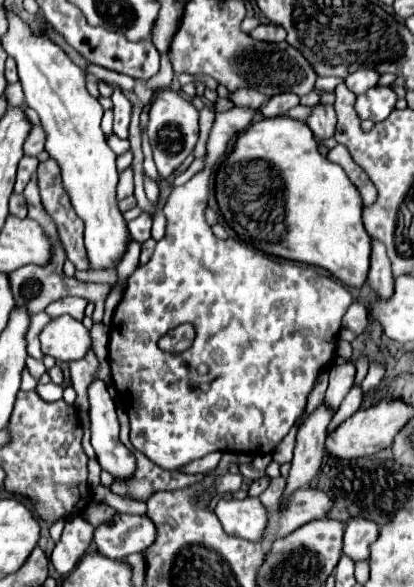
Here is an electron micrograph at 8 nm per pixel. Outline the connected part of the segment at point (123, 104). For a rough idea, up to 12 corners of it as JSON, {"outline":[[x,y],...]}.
{"outline":[[114,89],[114,133],[128,139],[134,105]]}

